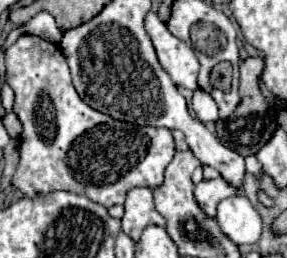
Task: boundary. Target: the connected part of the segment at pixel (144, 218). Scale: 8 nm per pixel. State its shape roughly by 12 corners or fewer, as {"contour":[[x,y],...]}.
{"contour":[[145,186],[127,192],[123,232],[135,242],[145,226],[165,226]]}

